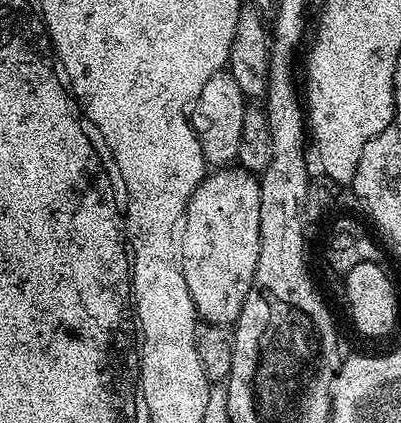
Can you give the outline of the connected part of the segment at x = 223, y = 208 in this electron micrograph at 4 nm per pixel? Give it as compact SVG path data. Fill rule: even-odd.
M230 164L206 173L189 197L189 207L185 210L183 229L179 234L179 261L183 280L187 280L187 292L191 292L191 300L202 323L215 326L236 323L243 308L243 300L251 288L259 260L260 195L258 175L244 170L240 164Z

